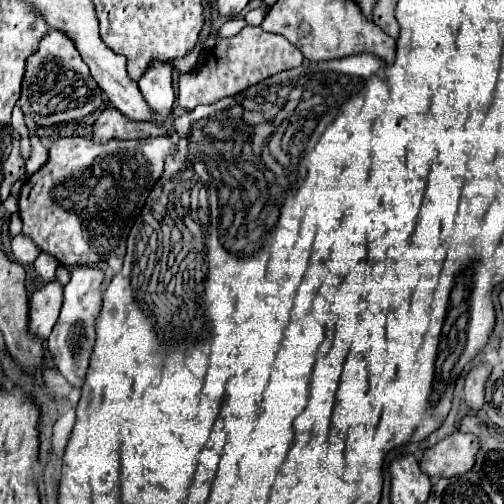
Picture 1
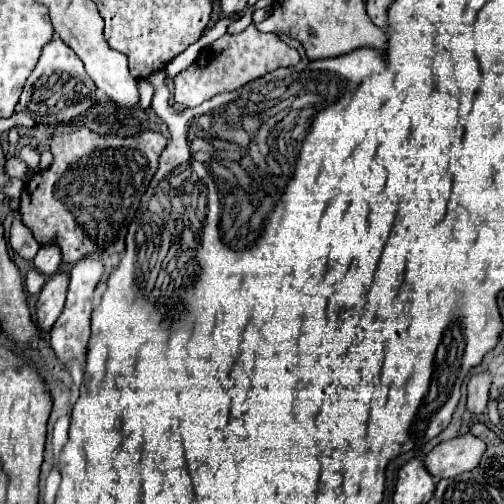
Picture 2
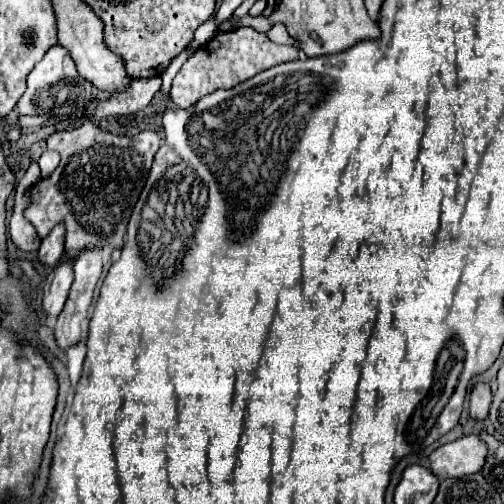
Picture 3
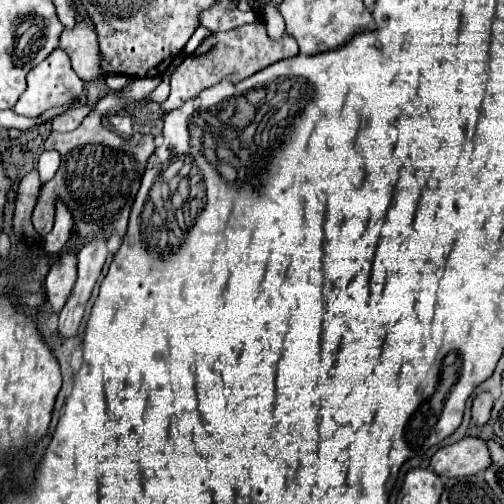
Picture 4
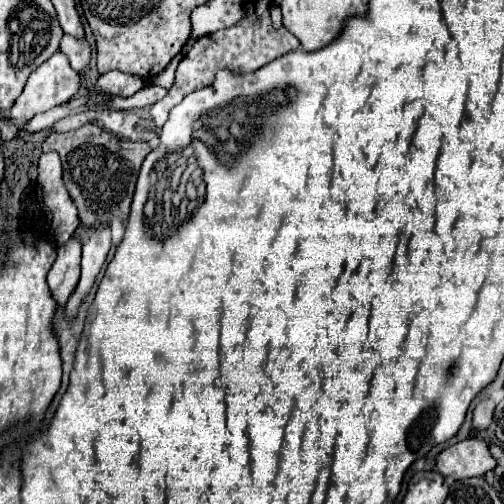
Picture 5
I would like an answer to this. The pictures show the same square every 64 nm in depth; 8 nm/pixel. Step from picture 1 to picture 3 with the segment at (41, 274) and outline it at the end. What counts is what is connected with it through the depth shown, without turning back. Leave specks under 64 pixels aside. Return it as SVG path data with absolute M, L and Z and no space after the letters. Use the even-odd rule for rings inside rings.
M58 224L48 234L48 238L42 240L40 250L38 250L38 262L48 268L54 268L60 262L62 254L64 254L64 226Z

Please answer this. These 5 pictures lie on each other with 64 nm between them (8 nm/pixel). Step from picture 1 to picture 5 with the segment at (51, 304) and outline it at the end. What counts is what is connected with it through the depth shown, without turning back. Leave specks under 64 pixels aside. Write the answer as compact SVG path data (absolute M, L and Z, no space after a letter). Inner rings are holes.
M70 238L68 244L58 248L58 258L48 272L48 286L50 286L50 292L52 292L58 308L62 308L66 304L66 300L70 298L70 294L74 292L74 288L78 284L80 252L82 252L80 240Z

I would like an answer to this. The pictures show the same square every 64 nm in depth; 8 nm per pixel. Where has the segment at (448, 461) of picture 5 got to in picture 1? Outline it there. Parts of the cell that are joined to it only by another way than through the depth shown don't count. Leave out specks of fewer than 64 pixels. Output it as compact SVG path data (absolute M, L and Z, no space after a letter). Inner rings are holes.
M454 432L428 448L420 460L420 470L430 478L450 478L456 474L466 474L476 460L478 440L472 434Z

